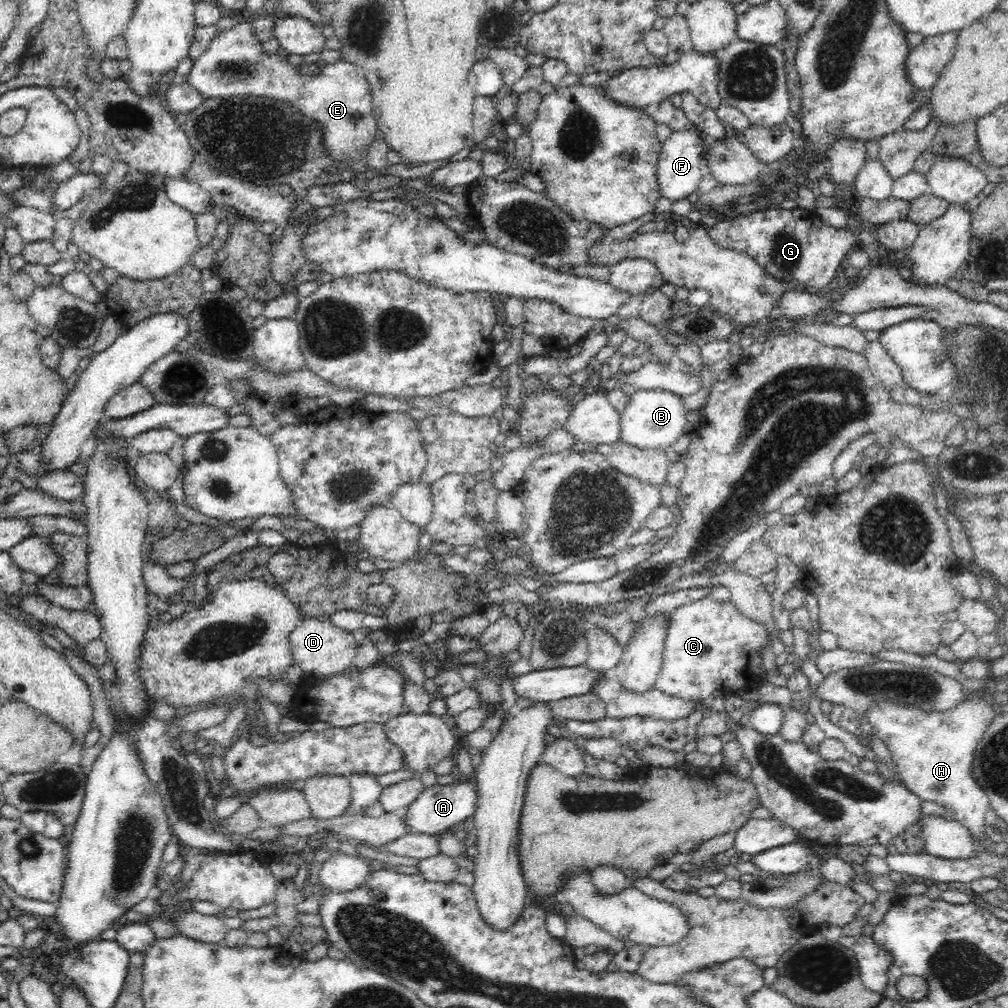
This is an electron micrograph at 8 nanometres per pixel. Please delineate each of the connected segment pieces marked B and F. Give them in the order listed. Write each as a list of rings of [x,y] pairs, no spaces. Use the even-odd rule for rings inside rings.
[[[636,390],[630,402],[623,408],[620,417],[620,442],[642,450],[665,450],[684,435],[688,411],[684,408],[683,398],[664,390]]]
[[[697,126],[696,131],[672,131],[672,134],[663,143],[661,154],[657,160],[658,189],[661,196],[675,200],[686,199],[692,192],[699,192],[702,174],[706,172],[705,160],[702,158],[702,128]]]

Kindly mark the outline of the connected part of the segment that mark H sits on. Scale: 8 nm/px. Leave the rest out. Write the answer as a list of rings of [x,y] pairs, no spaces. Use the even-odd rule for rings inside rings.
[[[966,691],[964,700],[946,712],[930,712],[929,710],[924,712],[917,706],[896,704],[893,700],[878,700],[878,704],[872,704],[868,708],[864,717],[870,722],[876,737],[885,743],[892,753],[895,768],[907,789],[919,796],[922,801],[936,802],[950,814],[954,814],[955,820],[965,826],[973,838],[986,840],[984,816],[989,810],[989,796],[974,780],[971,764],[978,742],[982,742],[982,736],[986,734],[986,730],[990,728],[989,724],[997,714],[996,709],[992,709],[982,695],[978,696],[978,694]]]

